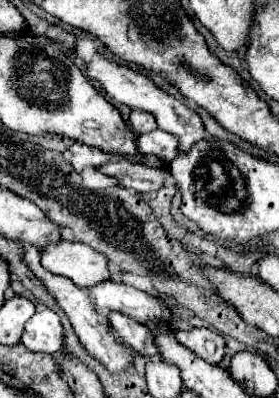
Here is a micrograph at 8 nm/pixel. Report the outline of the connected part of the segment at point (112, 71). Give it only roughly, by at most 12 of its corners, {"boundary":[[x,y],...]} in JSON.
{"boundary":[[102,53],[86,73],[114,101],[150,111],[180,151],[204,139],[198,113]]}

